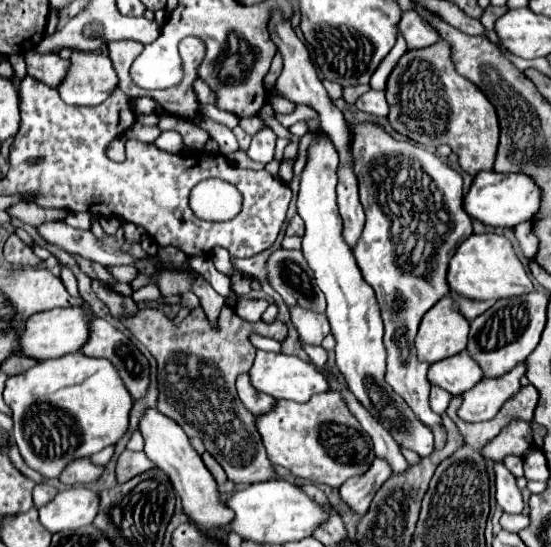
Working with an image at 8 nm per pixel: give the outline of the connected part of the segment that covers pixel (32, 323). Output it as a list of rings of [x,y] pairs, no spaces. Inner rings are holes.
[[[49,309],[37,315],[31,315],[25,323],[23,333],[19,335],[19,351],[31,359],[43,361],[51,357],[63,357],[67,353],[75,353],[83,347],[89,335],[89,317],[79,309]]]

